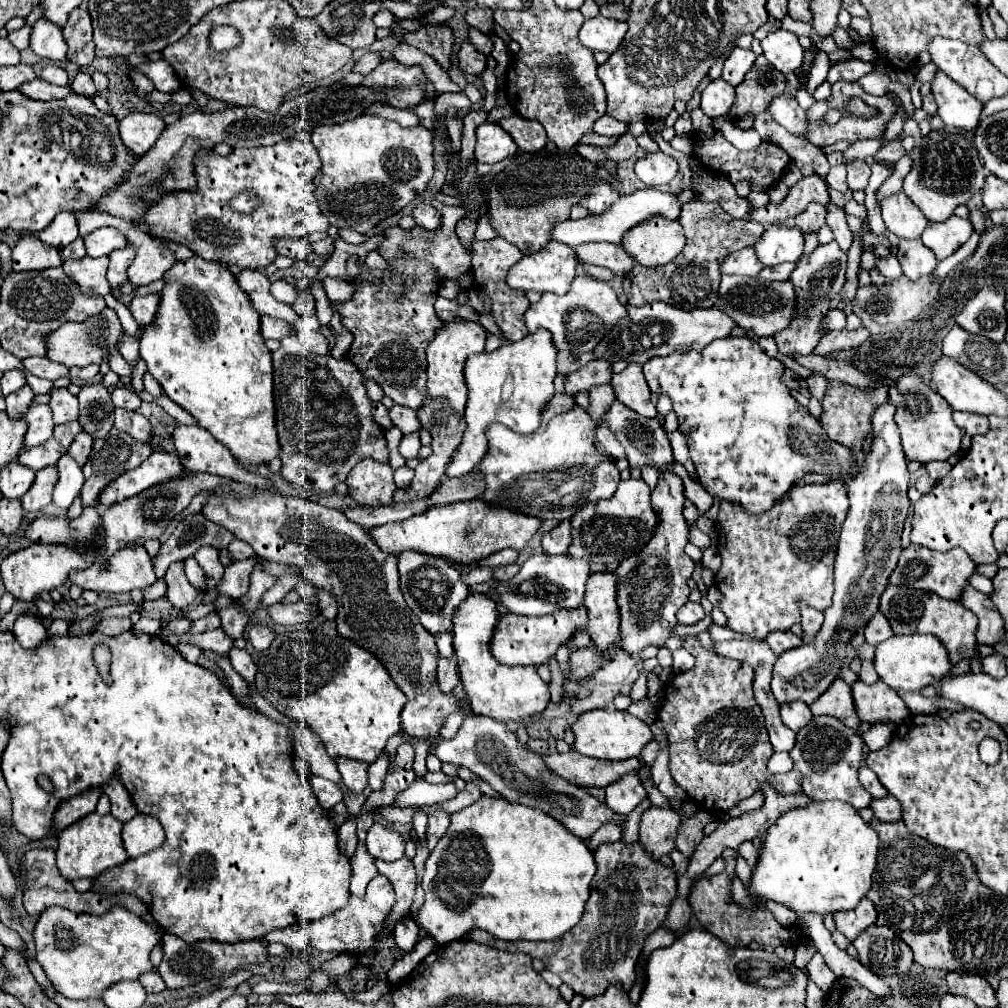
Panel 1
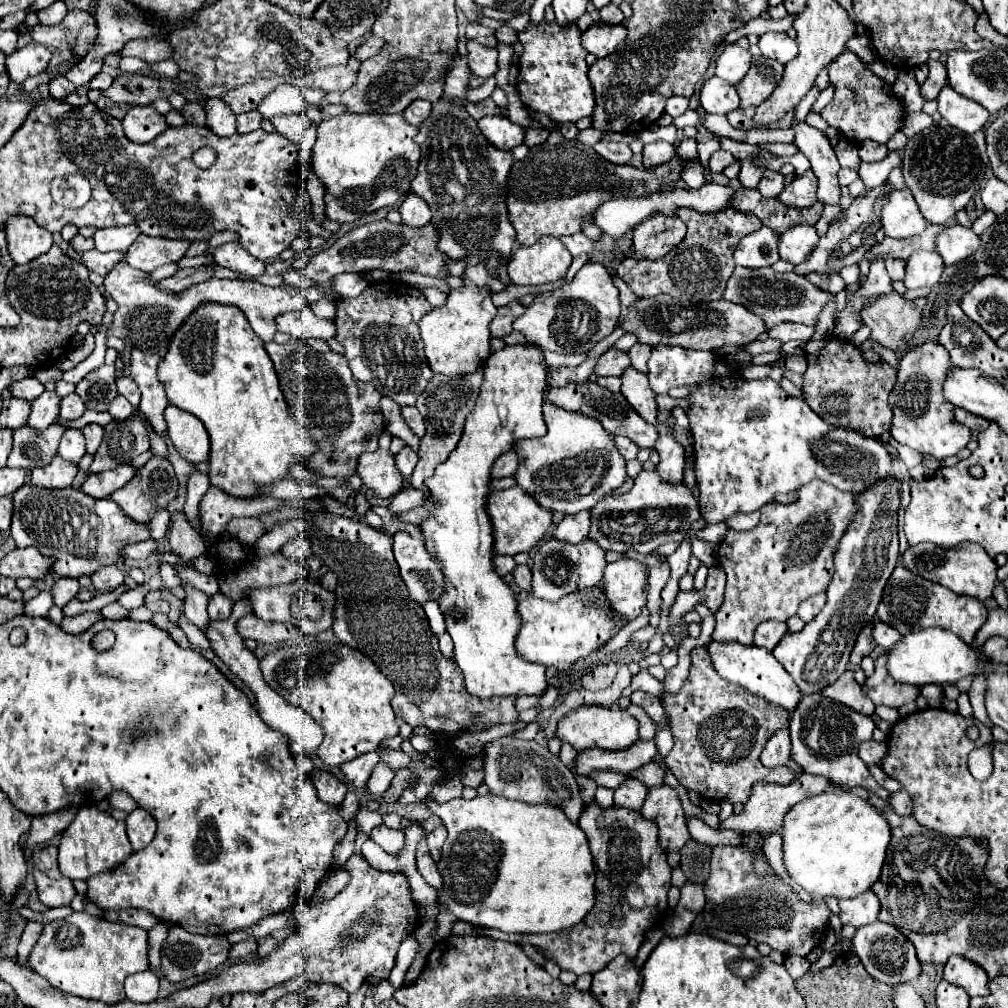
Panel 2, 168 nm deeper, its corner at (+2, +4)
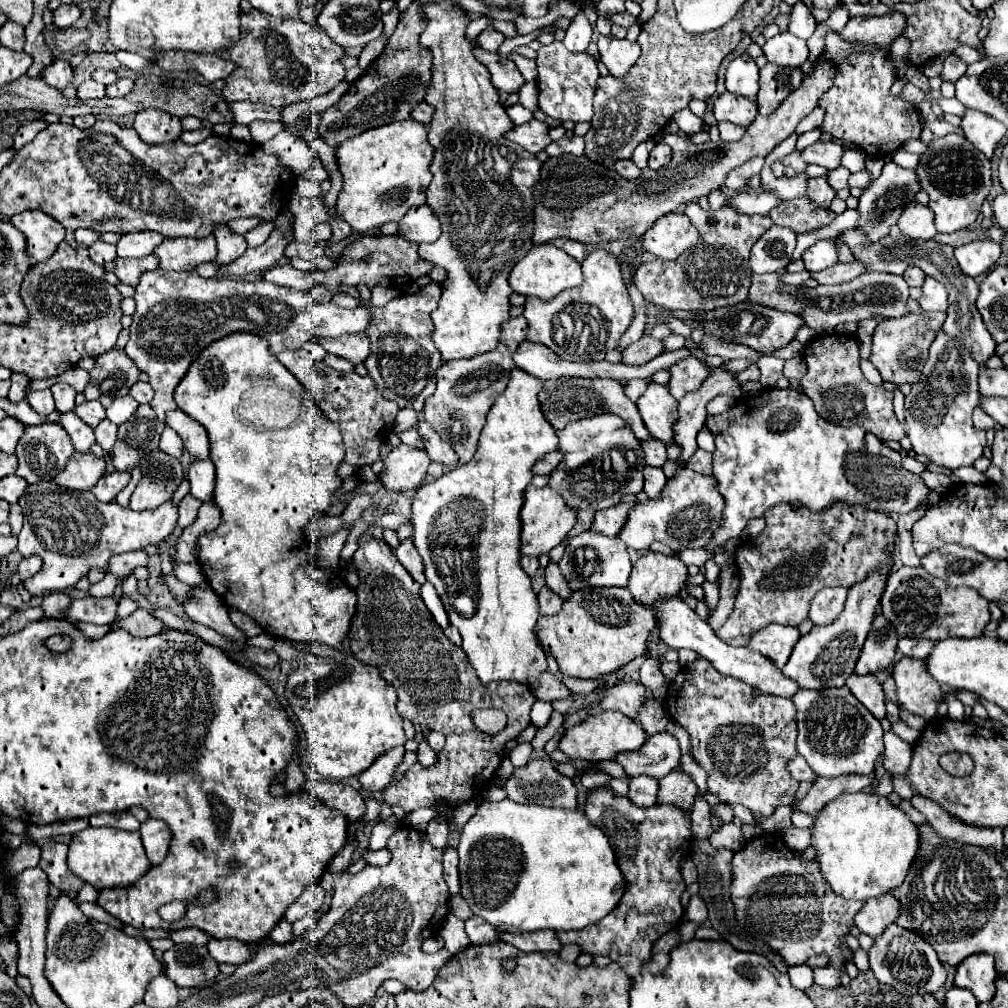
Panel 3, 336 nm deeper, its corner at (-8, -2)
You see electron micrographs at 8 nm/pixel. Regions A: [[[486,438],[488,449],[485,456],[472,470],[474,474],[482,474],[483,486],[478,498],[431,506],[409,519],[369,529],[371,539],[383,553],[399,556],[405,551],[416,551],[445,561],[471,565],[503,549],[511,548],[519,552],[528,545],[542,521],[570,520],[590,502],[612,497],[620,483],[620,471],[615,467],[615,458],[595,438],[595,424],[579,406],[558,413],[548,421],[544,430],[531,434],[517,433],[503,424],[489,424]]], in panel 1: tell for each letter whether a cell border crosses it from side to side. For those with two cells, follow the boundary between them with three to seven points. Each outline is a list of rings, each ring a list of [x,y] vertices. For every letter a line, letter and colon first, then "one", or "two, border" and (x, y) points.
A: two, border (478, 498), (490, 506), (518, 510), (542, 520)

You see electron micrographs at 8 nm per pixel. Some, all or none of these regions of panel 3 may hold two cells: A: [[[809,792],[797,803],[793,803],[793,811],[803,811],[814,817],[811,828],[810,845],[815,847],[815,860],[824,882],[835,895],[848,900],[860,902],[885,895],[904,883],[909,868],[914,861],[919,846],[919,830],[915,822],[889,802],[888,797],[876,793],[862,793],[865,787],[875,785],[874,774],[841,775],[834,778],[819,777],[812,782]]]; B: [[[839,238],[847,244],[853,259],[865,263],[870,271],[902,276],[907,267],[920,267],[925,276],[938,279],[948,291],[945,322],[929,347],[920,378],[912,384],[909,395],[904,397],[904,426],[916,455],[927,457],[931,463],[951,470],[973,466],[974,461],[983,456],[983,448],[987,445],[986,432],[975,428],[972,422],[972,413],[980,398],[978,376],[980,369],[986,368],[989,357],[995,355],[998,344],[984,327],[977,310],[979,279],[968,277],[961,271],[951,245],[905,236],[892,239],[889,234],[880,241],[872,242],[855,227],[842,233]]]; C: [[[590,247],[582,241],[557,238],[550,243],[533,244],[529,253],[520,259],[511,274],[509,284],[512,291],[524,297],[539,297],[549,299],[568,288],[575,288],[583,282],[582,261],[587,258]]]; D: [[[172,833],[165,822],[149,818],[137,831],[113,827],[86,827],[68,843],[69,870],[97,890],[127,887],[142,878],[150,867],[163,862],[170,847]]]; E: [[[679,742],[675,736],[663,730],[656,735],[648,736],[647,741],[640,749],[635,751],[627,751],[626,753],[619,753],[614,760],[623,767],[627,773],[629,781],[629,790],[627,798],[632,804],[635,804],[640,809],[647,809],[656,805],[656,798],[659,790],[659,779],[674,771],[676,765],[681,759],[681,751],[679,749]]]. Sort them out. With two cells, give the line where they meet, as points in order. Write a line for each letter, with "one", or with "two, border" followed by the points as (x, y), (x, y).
A: two, border (861, 791), (843, 793), (831, 799), (813, 816)
B: two, border (941, 330), (956, 338), (980, 368)
C: two, border (550, 242), (566, 252), (581, 262)
D: two, border (139, 830), (142, 847), (151, 866)
E: two, border (630, 778), (638, 774), (645, 774), (658, 779)

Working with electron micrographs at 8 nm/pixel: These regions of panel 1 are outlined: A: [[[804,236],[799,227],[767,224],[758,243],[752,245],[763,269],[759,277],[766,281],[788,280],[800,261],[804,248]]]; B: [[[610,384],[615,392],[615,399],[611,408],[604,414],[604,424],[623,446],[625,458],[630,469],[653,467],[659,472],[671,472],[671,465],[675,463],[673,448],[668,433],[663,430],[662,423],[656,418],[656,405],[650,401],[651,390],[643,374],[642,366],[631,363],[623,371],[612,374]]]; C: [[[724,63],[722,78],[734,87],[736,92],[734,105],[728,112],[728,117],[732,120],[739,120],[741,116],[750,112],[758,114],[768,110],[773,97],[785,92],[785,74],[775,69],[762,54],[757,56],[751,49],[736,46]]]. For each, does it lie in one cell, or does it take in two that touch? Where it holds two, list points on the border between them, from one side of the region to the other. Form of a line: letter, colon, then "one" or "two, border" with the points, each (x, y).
A: two, border (796, 263), (785, 261), (764, 267)
B: two, border (616, 400), (643, 416), (655, 418)
C: two, border (757, 56), (742, 80), (734, 88)

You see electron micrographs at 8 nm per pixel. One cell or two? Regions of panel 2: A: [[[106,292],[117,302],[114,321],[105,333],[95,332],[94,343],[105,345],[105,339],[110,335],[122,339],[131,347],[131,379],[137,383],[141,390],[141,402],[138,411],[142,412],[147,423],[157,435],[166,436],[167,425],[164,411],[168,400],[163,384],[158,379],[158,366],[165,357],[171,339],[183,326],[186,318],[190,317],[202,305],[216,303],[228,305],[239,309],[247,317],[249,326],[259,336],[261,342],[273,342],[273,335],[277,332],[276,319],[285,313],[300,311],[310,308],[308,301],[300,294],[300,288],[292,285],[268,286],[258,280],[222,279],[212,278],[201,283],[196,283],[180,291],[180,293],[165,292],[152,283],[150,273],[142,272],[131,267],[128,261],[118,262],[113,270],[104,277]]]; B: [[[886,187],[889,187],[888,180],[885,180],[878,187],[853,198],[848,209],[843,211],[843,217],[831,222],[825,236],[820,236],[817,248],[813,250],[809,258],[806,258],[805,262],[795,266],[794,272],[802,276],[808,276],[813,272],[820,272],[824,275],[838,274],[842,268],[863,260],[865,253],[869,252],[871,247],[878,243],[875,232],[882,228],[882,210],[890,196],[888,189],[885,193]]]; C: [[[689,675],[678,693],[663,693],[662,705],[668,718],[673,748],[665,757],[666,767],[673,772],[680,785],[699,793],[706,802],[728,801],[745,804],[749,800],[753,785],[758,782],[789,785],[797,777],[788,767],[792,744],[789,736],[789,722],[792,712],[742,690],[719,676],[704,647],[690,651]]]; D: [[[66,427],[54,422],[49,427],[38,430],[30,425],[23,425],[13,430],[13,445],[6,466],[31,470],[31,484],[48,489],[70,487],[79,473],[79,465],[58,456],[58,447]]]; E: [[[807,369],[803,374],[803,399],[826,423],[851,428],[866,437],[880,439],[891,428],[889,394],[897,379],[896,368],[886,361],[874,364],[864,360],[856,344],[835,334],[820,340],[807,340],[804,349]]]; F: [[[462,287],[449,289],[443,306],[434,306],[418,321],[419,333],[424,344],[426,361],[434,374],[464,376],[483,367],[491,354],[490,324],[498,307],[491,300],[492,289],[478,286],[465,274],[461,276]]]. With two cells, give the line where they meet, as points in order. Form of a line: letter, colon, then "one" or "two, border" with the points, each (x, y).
A: one
B: one
C: two, border (787, 728), (779, 729), (770, 737), (759, 756), (759, 760), (766, 766), (785, 766)
D: two, border (57, 456), (44, 466), (35, 467), (31, 470)
E: one
F: one

